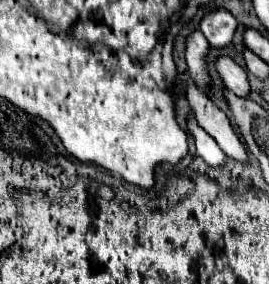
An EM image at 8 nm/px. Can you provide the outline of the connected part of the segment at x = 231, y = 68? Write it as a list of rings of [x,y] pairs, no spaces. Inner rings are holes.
[[[221,57],[217,61],[217,71],[229,91],[233,91],[239,97],[249,97],[251,85],[247,79],[247,69],[235,63],[231,57]]]

